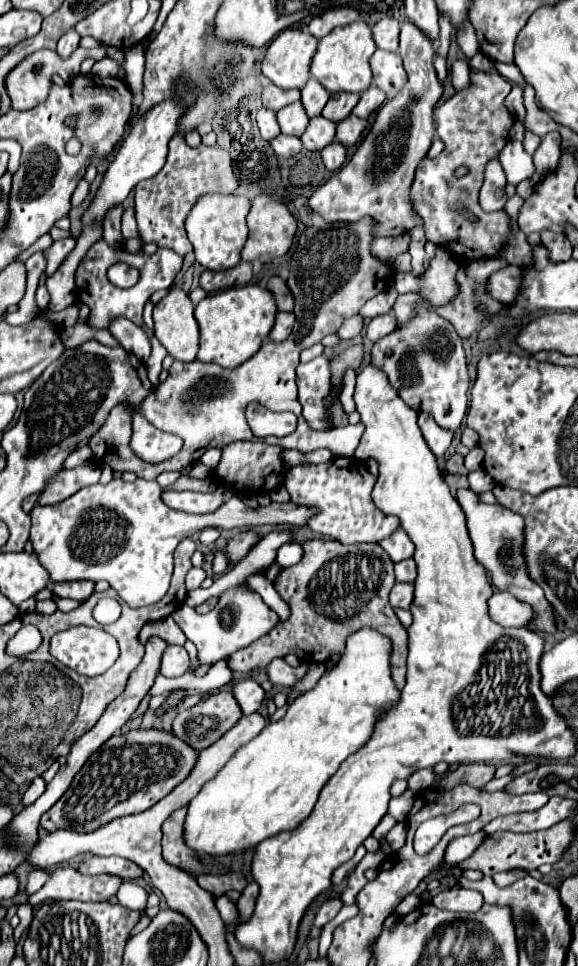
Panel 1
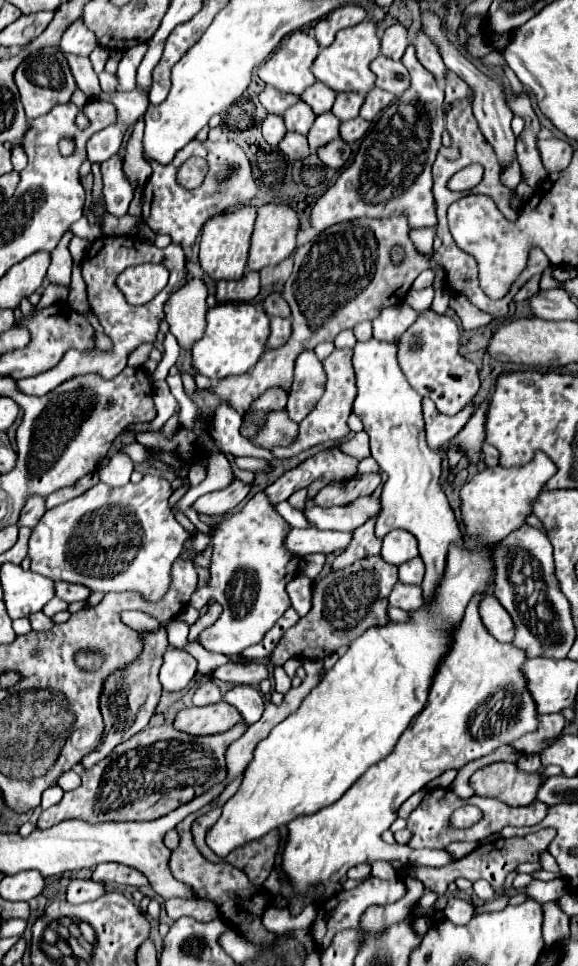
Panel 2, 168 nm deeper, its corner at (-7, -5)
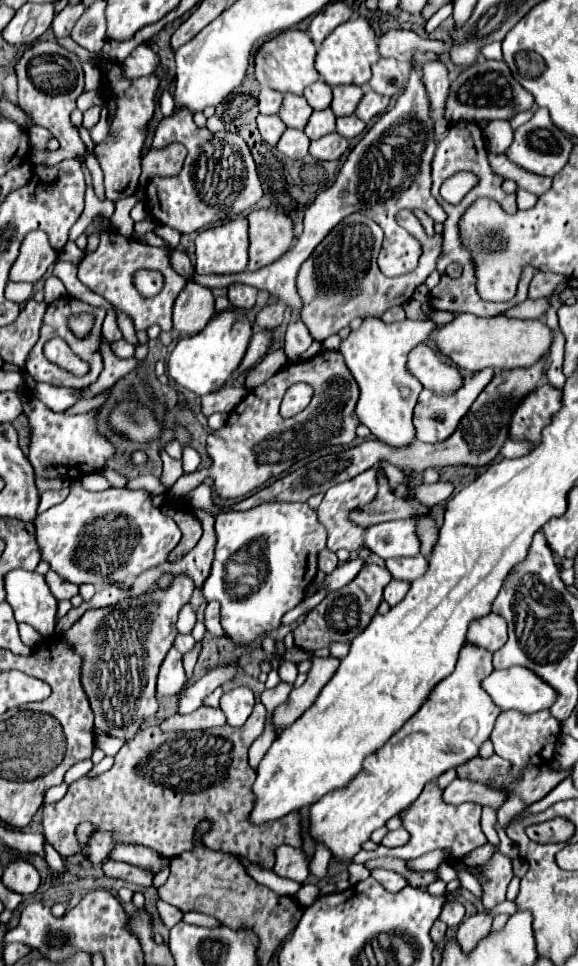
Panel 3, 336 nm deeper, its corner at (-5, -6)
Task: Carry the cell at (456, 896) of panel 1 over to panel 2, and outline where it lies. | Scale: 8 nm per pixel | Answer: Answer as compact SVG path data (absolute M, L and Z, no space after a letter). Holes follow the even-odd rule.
M451 898L443 910L445 918L453 924L467 924L475 916L475 904L461 898Z

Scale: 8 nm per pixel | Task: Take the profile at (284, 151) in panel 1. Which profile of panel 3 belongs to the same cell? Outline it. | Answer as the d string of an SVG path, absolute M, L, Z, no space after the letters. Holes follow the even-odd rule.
M287 129L279 143L277 143L277 149L285 155L285 157L291 157L291 159L303 159L307 153L309 153L309 137L303 133L303 131L297 131L297 129Z

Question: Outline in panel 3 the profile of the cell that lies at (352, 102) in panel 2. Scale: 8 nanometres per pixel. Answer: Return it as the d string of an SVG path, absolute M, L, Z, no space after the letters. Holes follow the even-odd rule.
M339 85L333 89L333 101L331 101L331 109L337 117L343 115L351 115L355 113L359 101L363 97L363 89L357 85Z

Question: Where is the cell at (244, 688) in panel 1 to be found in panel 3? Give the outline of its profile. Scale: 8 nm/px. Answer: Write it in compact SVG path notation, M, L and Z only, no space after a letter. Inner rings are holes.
M237 687L221 697L221 711L225 713L229 725L241 727L249 719L253 705L255 697L249 687Z

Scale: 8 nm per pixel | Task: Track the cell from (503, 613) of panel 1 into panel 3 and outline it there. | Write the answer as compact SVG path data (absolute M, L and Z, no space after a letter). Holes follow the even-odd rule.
M495 613L473 621L465 639L467 645L477 645L491 653L501 649L505 641L507 641L507 623L503 621L503 617Z

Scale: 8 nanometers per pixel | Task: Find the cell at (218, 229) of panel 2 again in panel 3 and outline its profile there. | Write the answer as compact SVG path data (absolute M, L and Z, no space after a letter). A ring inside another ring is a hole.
M237 217L219 227L205 229L195 239L195 271L201 275L229 275L247 269L247 219Z

